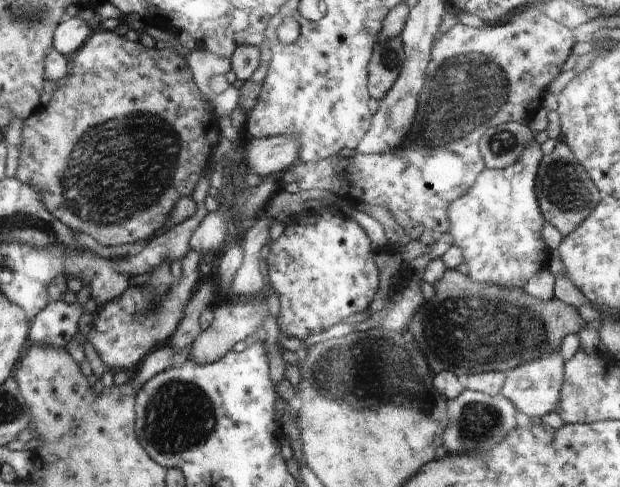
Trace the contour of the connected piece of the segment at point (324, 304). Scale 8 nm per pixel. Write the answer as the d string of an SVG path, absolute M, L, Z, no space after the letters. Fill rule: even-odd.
M322 206L320 211L302 211L300 214L296 214L291 218L291 221L286 224L286 231L271 242L272 249L270 249L270 256L268 257L268 273L269 283L272 292L278 293L280 311L278 311L278 321L280 321L281 331L286 337L298 337L298 339L305 340L309 335L314 335L330 329L330 327L340 323L342 319L346 319L348 315L361 314L362 311L367 311L369 305L378 291L378 275L379 269L373 260L373 245L366 234L364 228L362 228L357 221L353 221L352 218L345 218L343 215L332 215L329 209Z

